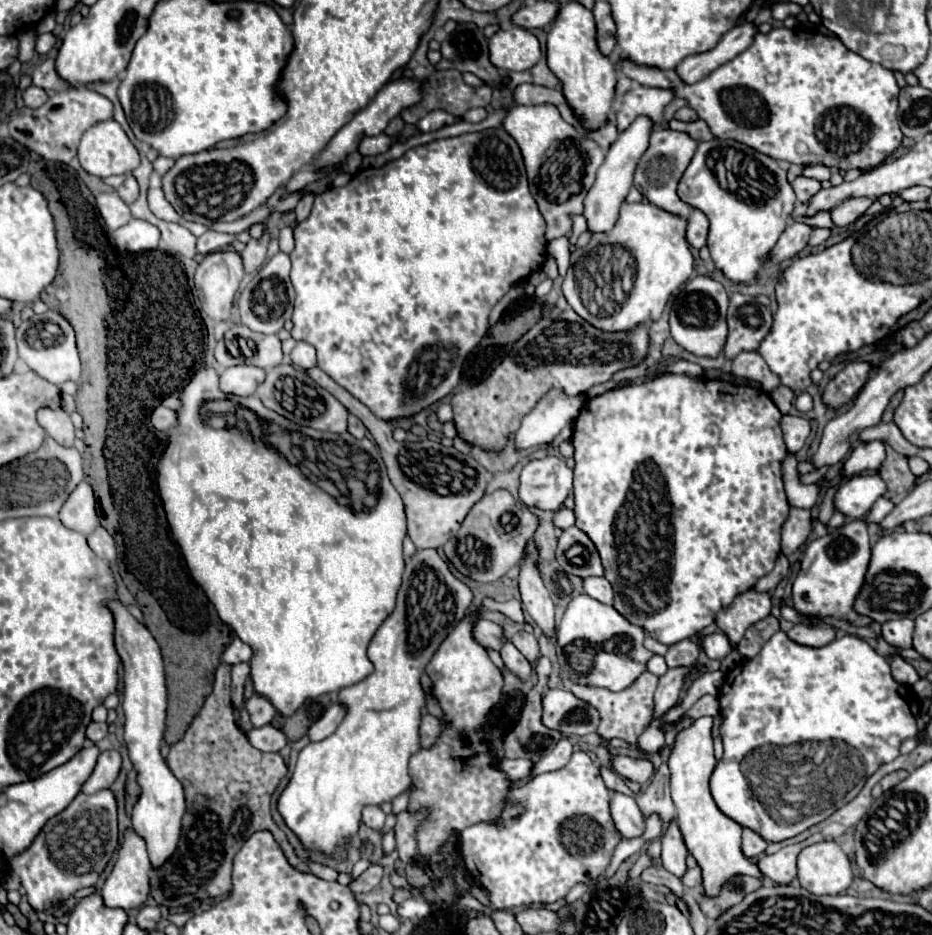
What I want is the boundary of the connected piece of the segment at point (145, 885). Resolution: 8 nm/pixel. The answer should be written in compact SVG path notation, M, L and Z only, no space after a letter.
M127 828L123 832L123 844L119 848L119 856L117 862L111 870L111 874L107 876L101 894L105 900L105 906L111 908L123 908L123 910L131 910L131 908L139 908L143 906L143 902L150 896L150 874L153 870L149 856L147 856L147 848L145 848L145 840L133 830Z

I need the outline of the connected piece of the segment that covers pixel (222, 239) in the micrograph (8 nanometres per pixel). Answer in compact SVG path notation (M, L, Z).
M207 230L203 236L197 238L197 254L205 256L205 254L211 254L211 252L217 252L217 250L225 248L233 240L247 242L249 240L249 234L247 232L241 232L241 234L231 236L231 234L219 234L215 230Z

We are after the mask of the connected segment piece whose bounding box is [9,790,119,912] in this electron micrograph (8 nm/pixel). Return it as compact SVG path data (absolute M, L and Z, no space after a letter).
M99 790L91 796L79 792L63 812L47 820L29 848L9 856L9 868L21 878L33 910L41 912L67 900L77 890L93 886L117 848L117 838L117 804L113 792Z

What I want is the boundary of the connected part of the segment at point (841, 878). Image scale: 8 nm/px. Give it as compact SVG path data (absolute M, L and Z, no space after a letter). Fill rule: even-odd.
M817 842L801 850L797 858L799 882L811 894L843 894L851 882L851 862L835 842Z

